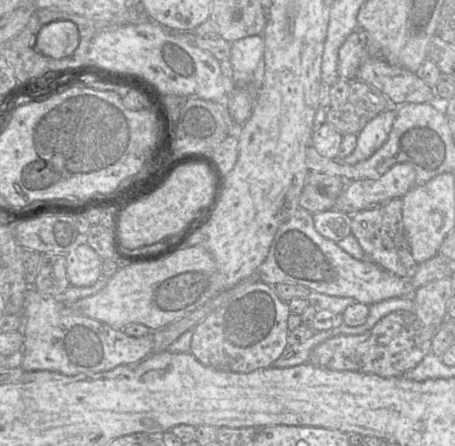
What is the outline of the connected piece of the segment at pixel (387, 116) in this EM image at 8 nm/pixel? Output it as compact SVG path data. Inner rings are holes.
M391 106L371 121L359 132L356 147L354 151L342 160L337 160L340 164L355 165L371 157L381 146L387 141L392 130L393 123L397 115L397 108L399 106Z

